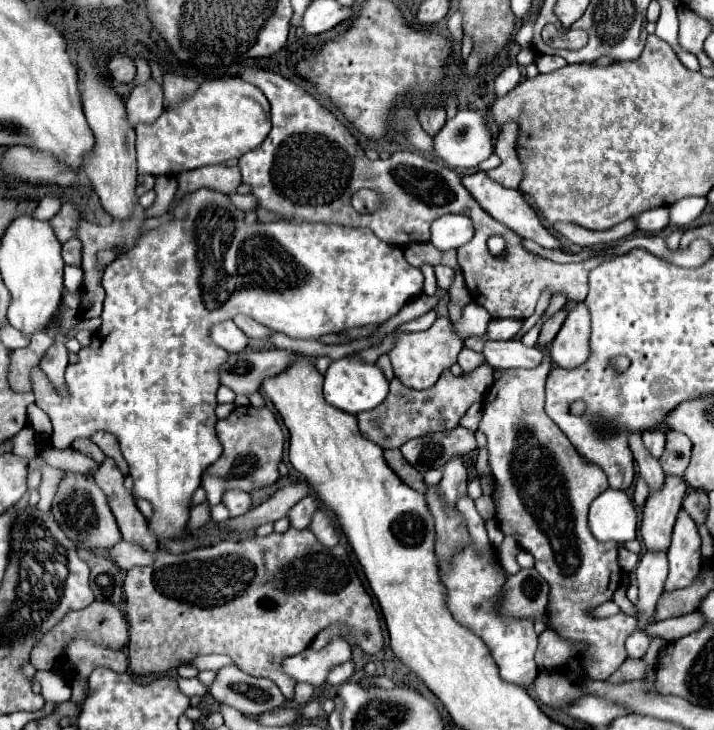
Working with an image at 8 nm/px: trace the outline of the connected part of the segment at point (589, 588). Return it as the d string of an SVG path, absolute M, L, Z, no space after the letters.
M546 355L542 363L534 369L504 369L500 379L492 385L484 399L482 419L478 429L488 439L488 461L494 471L494 479L502 485L500 499L500 517L498 525L504 535L514 535L518 545L524 551L532 553L536 559L536 571L550 583L550 627L556 629L562 637L570 641L584 641L588 645L586 655L592 655L592 661L582 661L582 657L572 657L566 667L560 671L570 681L580 681L584 677L610 677L628 657L624 641L634 631L636 619L624 613L594 619L590 611L612 599L614 591L620 585L622 569L618 565L618 545L614 541L598 541L588 527L588 507L590 503L608 489L608 479L598 465L586 461L568 437L558 429L558 425L544 411L544 381L552 367L552 359Z

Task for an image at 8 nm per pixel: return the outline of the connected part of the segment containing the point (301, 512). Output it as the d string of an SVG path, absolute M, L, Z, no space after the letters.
M308 495L304 497L302 501L298 501L290 513L288 513L288 519L290 519L290 527L294 529L308 529L310 525L310 517L314 515L314 511L320 507L318 499L314 495Z

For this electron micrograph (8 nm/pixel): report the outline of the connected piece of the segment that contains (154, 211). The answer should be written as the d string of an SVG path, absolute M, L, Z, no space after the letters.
M158 176L154 191L156 200L153 206L146 211L146 218L160 216L169 211L170 204L174 199L177 190L177 181L173 176Z

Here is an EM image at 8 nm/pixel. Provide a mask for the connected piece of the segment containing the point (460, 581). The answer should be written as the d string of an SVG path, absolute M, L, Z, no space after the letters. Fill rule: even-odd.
M462 495L462 497L458 497L456 507L466 517L466 527L470 529L474 549L466 549L466 553L458 553L458 561L454 561L454 569L450 569L448 575L440 575L442 583L448 589L448 607L452 609L454 617L462 625L470 627L488 645L496 665L500 667L500 677L508 683L528 687L538 677L538 667L534 661L538 635L534 631L532 621L502 621L502 617L498 617L498 613L494 613L494 609L496 609L494 601L500 595L502 585L506 583L506 577L502 575L500 567L494 565L492 545L488 541L484 521L474 507L474 501L468 495L466 497ZM476 551L482 557L476 557Z

